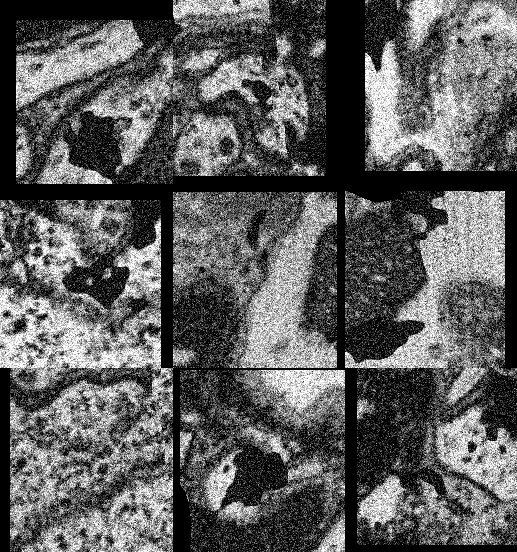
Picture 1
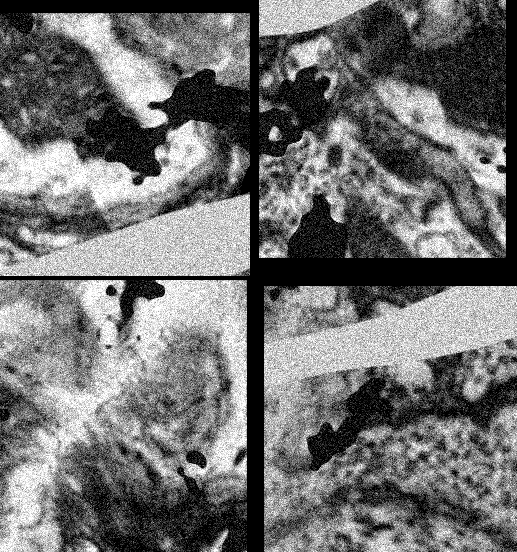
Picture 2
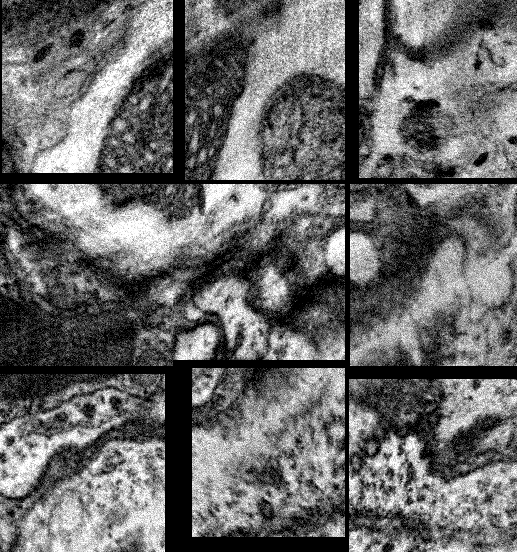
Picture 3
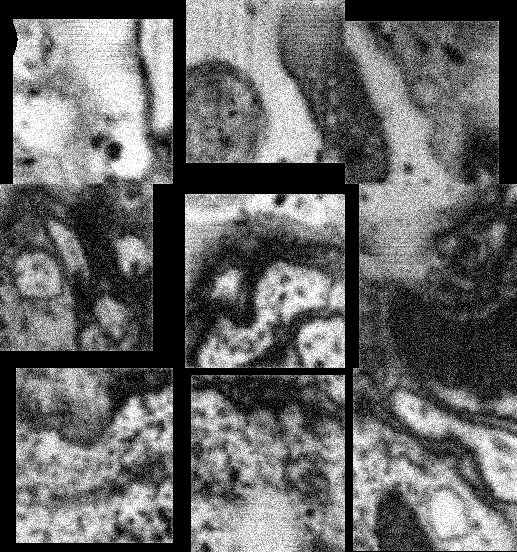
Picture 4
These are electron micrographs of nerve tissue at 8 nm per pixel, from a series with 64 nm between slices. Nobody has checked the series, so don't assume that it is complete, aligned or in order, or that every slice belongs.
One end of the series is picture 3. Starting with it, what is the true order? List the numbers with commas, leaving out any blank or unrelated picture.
3, 4, 2, 1

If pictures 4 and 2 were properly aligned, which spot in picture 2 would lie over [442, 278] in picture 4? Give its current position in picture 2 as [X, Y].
[418, 17]

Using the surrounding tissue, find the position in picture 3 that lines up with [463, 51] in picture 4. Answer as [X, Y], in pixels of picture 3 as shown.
[32, 48]

